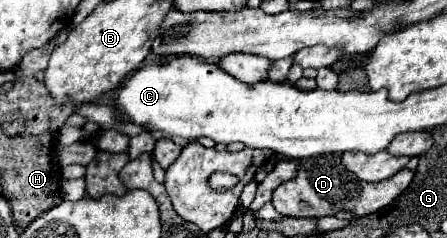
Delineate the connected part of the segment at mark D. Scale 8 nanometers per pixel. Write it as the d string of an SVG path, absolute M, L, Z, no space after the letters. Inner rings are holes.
M323 154L323 156L313 156L309 160L299 160L297 176L289 182L283 182L273 192L271 202L275 210L281 212L283 216L319 218L319 216L335 216L341 210L351 212L353 216L367 216L391 204L409 186L411 180L413 180L413 172L407 168L399 170L391 178L377 184L369 184L357 178L351 180L351 172L343 168L339 154Z

